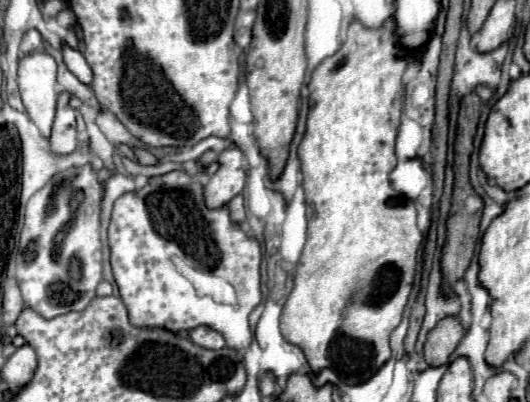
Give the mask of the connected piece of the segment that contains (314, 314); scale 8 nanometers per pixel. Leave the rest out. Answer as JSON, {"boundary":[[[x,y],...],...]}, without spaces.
{"boundary":[[[357,20],[351,22],[351,26],[347,30],[347,40],[341,44],[341,48],[333,56],[325,58],[313,70],[313,76],[311,76],[311,82],[309,82],[311,98],[309,98],[307,130],[305,130],[305,136],[299,144],[299,160],[301,160],[301,172],[303,172],[305,202],[311,208],[311,214],[307,214],[307,242],[305,242],[303,254],[301,254],[299,264],[297,264],[295,286],[289,294],[289,300],[287,300],[283,316],[281,316],[281,330],[283,330],[285,340],[303,348],[313,372],[317,372],[325,366],[339,368],[341,372],[345,370],[345,378],[353,380],[353,382],[347,382],[347,384],[359,384],[359,382],[369,380],[391,358],[389,336],[399,326],[401,316],[403,316],[403,308],[405,308],[407,298],[411,294],[411,282],[413,282],[415,264],[417,264],[417,248],[423,240],[421,230],[417,228],[417,208],[413,208],[413,204],[403,204],[401,196],[391,188],[391,180],[389,180],[389,174],[397,164],[395,136],[397,136],[397,130],[399,130],[399,118],[401,118],[401,110],[403,110],[403,104],[405,104],[403,72],[405,72],[407,56],[409,56],[407,50],[399,44],[399,36],[395,34],[395,28],[389,26],[389,24],[393,24],[393,22],[385,22],[379,28],[367,28]]]}

